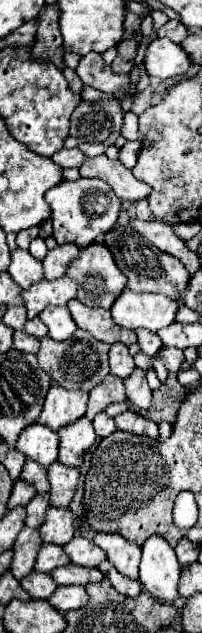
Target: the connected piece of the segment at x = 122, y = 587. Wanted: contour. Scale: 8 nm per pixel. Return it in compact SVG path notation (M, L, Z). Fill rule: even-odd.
M102 561L98 565L98 569L104 573L104 577L114 585L114 589L126 597L138 597L140 595L140 581L130 581L128 577L122 577L112 565L110 561Z

